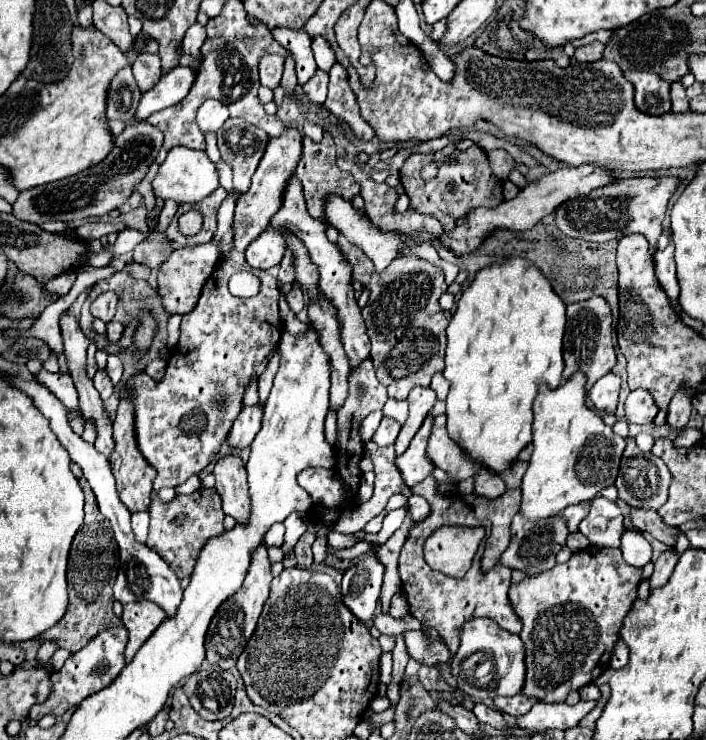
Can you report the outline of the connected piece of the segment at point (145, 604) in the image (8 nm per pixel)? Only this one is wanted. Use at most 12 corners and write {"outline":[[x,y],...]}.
{"outline":[[151,601],[125,605],[121,621],[129,631],[125,661],[165,621]]}

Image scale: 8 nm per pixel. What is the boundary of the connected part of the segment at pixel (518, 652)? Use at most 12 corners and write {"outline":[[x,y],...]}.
{"outline":[[471,619],[451,661],[459,689],[483,701],[525,683],[525,647]]}

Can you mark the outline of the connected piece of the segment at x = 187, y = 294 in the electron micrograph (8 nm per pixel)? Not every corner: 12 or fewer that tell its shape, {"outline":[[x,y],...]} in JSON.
{"outline":[[213,243],[175,249],[157,289],[169,315],[189,313],[217,265]]}

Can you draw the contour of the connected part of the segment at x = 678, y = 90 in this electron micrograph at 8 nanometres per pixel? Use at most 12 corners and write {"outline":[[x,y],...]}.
{"outline":[[671,83],[671,109],[675,113],[689,111],[685,87]]}

